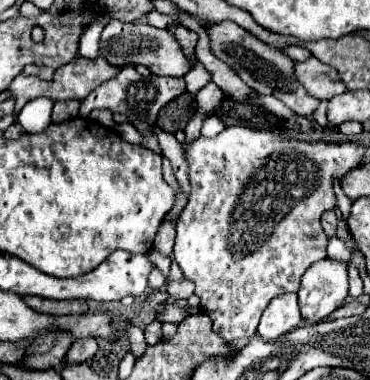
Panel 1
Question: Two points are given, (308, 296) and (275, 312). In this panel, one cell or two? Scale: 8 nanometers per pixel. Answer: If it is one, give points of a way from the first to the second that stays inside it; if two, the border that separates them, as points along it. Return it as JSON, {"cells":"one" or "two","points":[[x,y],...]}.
{"cells":"two","points":[[297,293],[299,310],[301,311],[303,320],[305,322]]}

